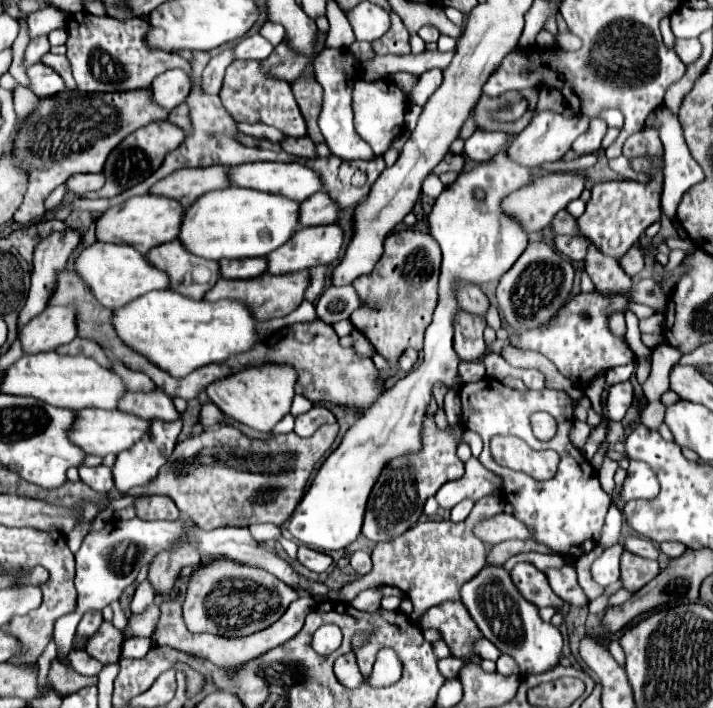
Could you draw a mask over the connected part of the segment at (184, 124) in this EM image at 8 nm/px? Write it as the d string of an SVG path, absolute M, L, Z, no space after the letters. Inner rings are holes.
M178 105L176 109L172 109L168 119L172 123L176 123L178 127L182 127L184 131L190 131L190 119L188 119L188 107L186 105Z

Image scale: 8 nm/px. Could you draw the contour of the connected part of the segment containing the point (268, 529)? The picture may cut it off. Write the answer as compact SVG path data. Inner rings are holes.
M264 523L264 525L252 525L249 527L252 537L258 541L258 543L264 543L264 541L270 541L270 539L280 539L280 529L276 525L270 525L270 523Z

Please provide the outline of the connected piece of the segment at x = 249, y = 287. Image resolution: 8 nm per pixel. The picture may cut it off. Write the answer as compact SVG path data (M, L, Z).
M308 269L296 271L296 273L286 273L286 275L262 273L260 277L254 277L254 279L224 279L222 277L214 285L214 289L210 289L210 293L206 295L206 299L208 301L218 301L218 299L226 297L226 299L250 301L250 305L254 305L254 313L258 313L258 319L260 321L268 321L268 319L286 317L288 313L292 313L302 303L308 285L310 285L310 273L308 273Z

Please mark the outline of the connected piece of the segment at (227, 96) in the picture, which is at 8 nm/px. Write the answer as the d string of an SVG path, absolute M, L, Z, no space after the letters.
M232 61L232 65L226 69L224 85L220 89L220 99L226 111L234 117L234 121L264 123L264 125L272 125L280 129L284 135L306 137L308 127L296 105L296 99L294 97L266 97L268 87L270 85L268 85L266 73L262 73L258 61Z

